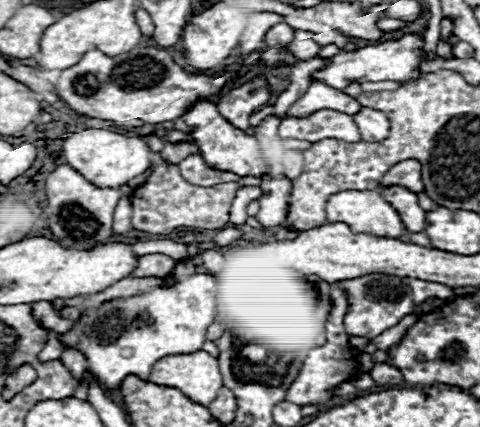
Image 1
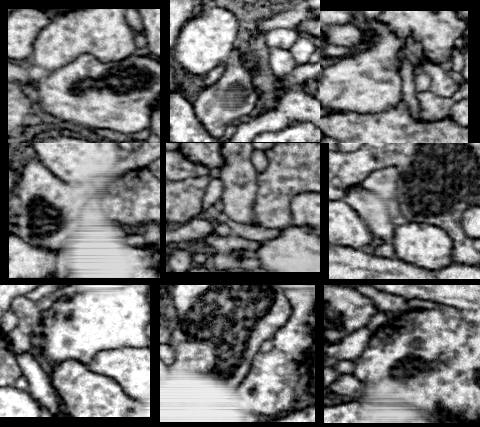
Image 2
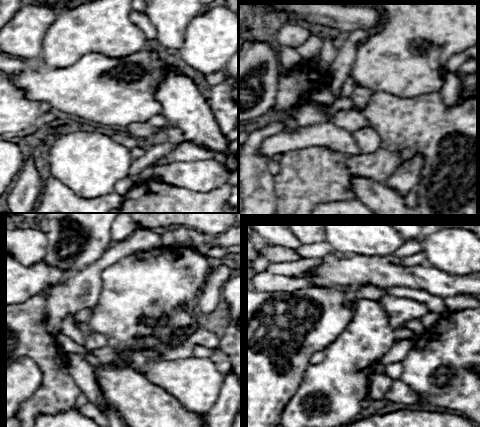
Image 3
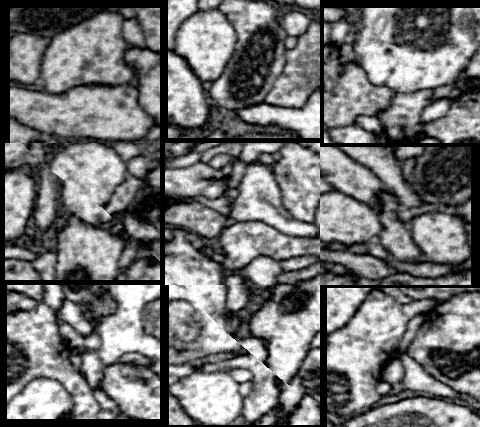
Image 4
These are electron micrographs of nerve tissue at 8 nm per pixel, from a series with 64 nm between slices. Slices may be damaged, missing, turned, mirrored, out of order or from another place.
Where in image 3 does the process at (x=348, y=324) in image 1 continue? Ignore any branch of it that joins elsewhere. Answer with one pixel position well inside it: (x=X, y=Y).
(x=402, y=310)

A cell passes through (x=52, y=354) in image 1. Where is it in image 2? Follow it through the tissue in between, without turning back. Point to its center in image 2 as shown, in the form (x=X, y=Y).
(x=3, y=290)

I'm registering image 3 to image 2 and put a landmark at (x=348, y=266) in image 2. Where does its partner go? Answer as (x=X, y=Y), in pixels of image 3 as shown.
(x=382, y=273)

